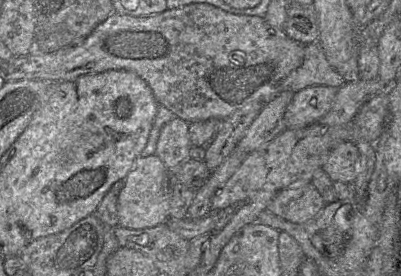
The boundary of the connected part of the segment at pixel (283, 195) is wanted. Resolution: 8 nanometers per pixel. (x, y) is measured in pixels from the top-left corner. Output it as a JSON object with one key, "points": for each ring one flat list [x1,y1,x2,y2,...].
{"points":[[297,181,277,192,265,211,290,223,304,224,314,219,326,205,312,181]]}

